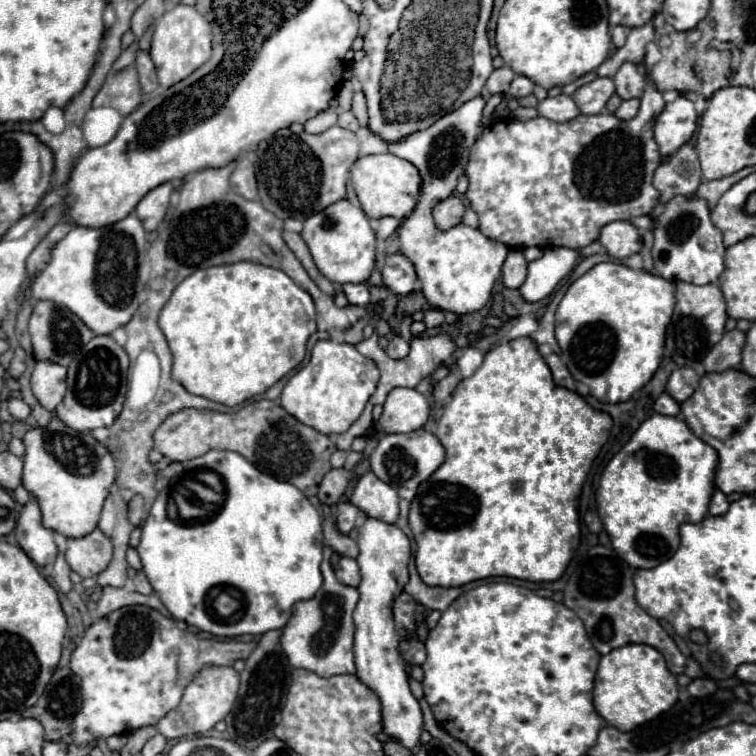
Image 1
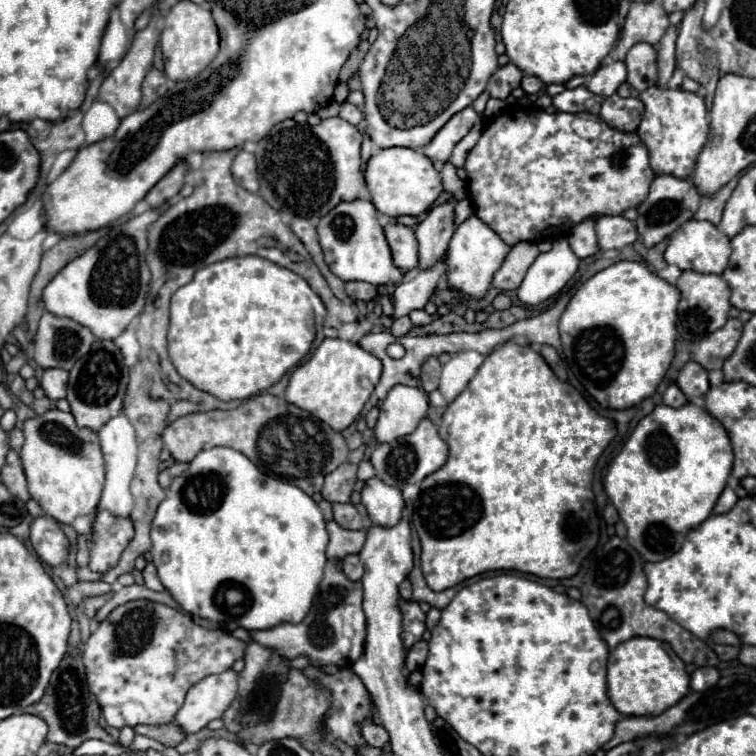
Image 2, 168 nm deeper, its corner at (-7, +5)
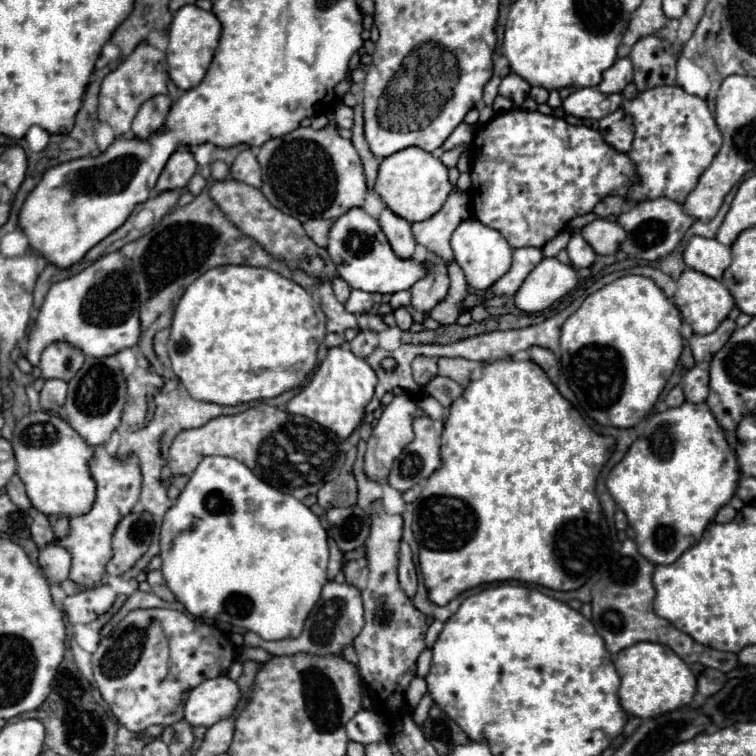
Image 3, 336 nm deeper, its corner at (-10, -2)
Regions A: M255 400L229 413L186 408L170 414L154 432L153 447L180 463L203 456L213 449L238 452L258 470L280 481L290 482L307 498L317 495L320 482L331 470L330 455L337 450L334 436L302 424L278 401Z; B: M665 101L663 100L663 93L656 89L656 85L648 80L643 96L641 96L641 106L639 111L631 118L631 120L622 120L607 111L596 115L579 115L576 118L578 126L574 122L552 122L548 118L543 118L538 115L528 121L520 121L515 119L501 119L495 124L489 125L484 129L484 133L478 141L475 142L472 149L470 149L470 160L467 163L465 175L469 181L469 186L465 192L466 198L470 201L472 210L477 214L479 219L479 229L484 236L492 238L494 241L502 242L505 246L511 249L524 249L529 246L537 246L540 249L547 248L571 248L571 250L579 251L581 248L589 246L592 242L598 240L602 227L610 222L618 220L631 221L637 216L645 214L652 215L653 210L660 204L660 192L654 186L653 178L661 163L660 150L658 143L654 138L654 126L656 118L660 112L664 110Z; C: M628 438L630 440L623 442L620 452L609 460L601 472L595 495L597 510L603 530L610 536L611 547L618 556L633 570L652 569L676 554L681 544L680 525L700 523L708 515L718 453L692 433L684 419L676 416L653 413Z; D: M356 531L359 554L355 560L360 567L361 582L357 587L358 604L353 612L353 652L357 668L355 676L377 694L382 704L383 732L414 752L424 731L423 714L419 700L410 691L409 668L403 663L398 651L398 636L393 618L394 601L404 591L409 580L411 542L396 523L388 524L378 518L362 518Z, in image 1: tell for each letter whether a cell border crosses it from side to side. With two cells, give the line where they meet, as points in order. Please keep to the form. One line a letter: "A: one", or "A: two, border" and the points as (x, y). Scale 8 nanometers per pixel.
A: one
B: one
C: one
D: one

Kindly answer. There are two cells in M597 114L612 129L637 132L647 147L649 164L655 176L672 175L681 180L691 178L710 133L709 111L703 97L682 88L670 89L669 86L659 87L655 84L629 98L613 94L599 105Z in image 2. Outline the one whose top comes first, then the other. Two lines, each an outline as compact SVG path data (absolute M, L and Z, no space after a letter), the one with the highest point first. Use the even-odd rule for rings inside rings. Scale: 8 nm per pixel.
M656 84L635 95L645 106L636 132L647 147L649 164L655 176L672 175L681 180L691 178L710 133L709 111L703 97L682 88L670 89Z
M613 94L599 105L597 114L612 129L630 133L636 132L644 110L643 102L637 99L636 95L624 98Z

